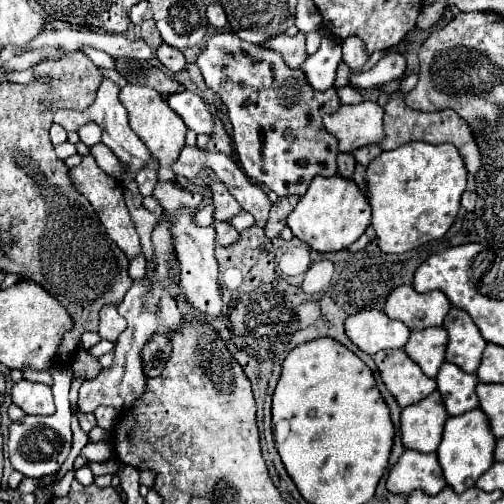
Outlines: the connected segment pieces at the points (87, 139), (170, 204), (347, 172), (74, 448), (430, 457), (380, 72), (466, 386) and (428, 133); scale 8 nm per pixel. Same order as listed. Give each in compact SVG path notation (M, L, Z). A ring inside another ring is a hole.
M89 123L89 125L83 125L81 129L79 129L79 137L81 137L81 141L85 143L85 145L95 145L95 143L99 143L101 141L101 129L99 129L99 125L95 125L95 123Z
M159 181L155 183L153 197L161 205L161 217L167 217L171 223L171 235L173 235L173 247L179 261L179 281L183 287L183 295L187 301L201 311L209 321L213 321L215 315L221 311L221 293L217 283L217 259L215 259L215 229L213 227L201 227L193 221L195 211L199 209L203 197L199 193L181 189L175 185L175 181Z
M339 153L337 157L337 165L339 165L339 175L345 179L353 177L353 167L355 167L355 159L351 153Z
M74 413L71 419L71 429L73 432L73 441L71 446L71 451L68 457L77 457L81 450L88 444L89 437L79 426L78 420Z
M405 451L397 463L391 467L387 475L387 491L395 495L409 495L415 489L425 491L427 495L435 495L445 487L443 471L437 463L435 453L417 453Z
M385 51L385 55L377 61L375 67L371 67L369 71L361 71L357 75L351 75L349 77L349 83L355 87L377 87L377 85L383 85L391 79L397 79L405 73L405 67L407 67L407 61L401 53L397 51Z
M445 361L435 381L449 415L461 415L479 405L475 393L475 385L479 383L479 379L475 375L463 373L457 365Z
M393 93L387 101L387 105L383 107L385 109L385 117L383 117L383 129L385 129L385 137L377 143L383 151L389 151L389 149L395 149L403 143L409 143L409 141L427 141L427 143L453 143L463 161L465 161L465 167L469 173L477 173L477 169L481 167L481 155L479 155L479 149L477 149L477 143L473 139L473 133L471 129L467 127L467 123L451 109L445 109L445 111L435 111L435 113L423 113L423 111L415 111L411 107L405 105L401 93Z

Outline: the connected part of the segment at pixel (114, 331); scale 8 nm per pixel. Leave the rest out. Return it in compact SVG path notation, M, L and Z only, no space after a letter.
M103 307L99 311L99 335L101 339L107 339L107 341L117 341L117 337L125 331L127 327L127 321L123 321L123 317L117 313L117 307Z

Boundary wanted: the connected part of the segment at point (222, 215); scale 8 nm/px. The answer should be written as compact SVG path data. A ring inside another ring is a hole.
M211 181L209 189L213 195L213 205L215 205L215 221L229 221L233 215L241 211L239 203L229 195L227 187L221 181Z

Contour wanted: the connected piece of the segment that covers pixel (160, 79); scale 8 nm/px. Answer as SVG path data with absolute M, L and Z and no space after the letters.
M121 57L121 59L115 59L115 69L119 75L123 75L127 79L127 83L147 85L147 87L157 89L159 93L171 95L171 93L181 89L177 81L173 81L167 73L163 73L161 69L157 69L149 61Z

